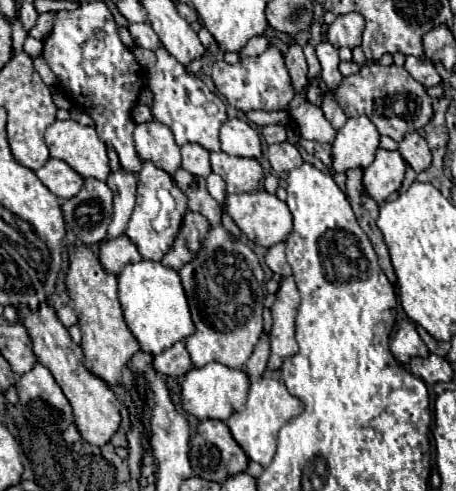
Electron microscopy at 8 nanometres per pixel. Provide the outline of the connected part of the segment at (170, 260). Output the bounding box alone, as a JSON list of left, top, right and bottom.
[163,211,211,271]

